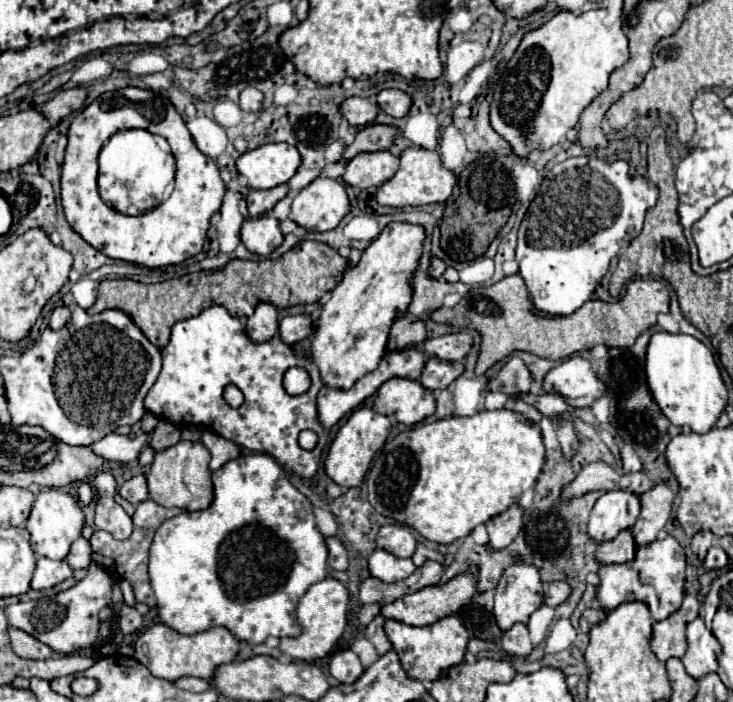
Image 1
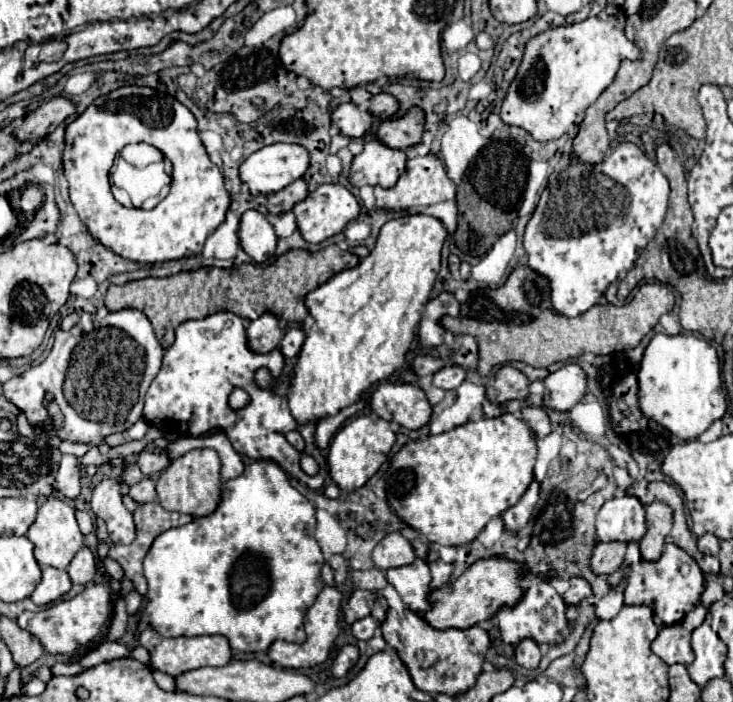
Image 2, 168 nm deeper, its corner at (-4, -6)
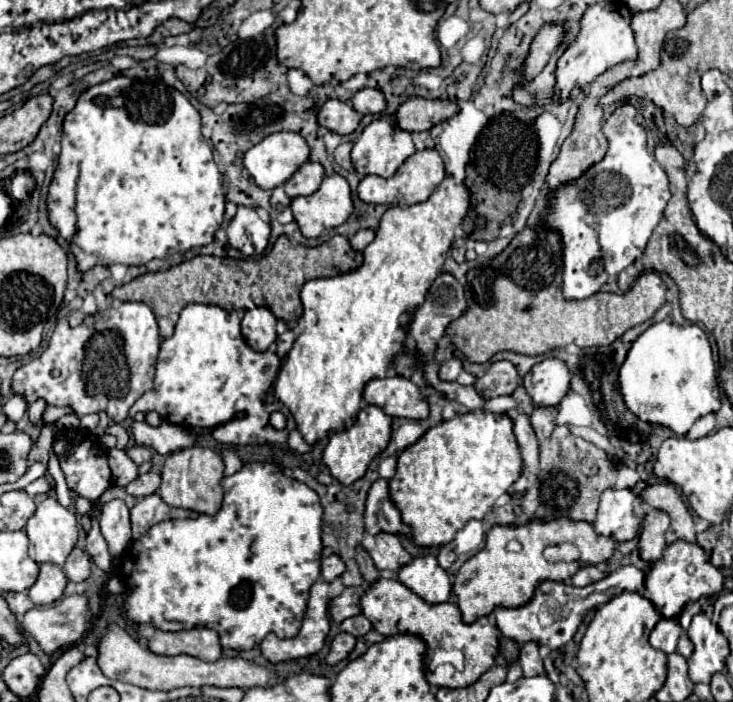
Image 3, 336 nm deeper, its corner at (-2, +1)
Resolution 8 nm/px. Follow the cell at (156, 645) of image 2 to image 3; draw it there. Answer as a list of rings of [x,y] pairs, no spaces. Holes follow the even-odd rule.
[[[141,624],[137,634],[139,640],[155,654],[163,654],[163,656],[189,654],[205,662],[215,662],[217,658],[221,658],[219,636],[215,630],[209,628],[163,632],[153,628],[151,624]]]

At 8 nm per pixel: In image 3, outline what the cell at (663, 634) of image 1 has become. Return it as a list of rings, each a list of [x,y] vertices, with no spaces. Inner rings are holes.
[[[661,618],[661,620],[655,624],[649,642],[651,642],[653,648],[671,654],[677,652],[679,636],[681,636],[683,632],[687,634],[685,630],[681,630],[681,626],[679,626],[679,622],[677,622],[675,618]]]

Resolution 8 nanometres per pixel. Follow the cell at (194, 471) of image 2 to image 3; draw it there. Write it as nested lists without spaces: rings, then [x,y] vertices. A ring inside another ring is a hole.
[[[191,446],[173,452],[163,466],[161,472],[161,488],[159,496],[175,508],[187,508],[195,510],[199,514],[217,514],[223,502],[223,490],[221,490],[221,478],[223,478],[223,458],[211,448],[203,446]]]

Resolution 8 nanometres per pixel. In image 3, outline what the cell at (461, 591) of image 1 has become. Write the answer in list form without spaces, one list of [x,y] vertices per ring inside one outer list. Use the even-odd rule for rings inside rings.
[[[555,518],[555,520],[531,520],[523,526],[505,526],[495,524],[485,538],[485,546],[469,558],[461,570],[455,574],[453,580],[453,594],[457,598],[457,606],[461,608],[463,622],[471,624],[481,616],[489,616],[495,608],[505,606],[523,606],[533,598],[533,590],[543,580],[557,580],[563,582],[571,578],[579,568],[591,564],[603,564],[611,558],[615,550],[615,540],[605,538],[593,530],[589,522],[573,522],[573,518]],[[507,542],[517,542],[521,546],[519,552],[507,550]],[[571,542],[579,548],[581,558],[575,562],[557,562],[551,564],[543,558],[543,550],[553,544]]]

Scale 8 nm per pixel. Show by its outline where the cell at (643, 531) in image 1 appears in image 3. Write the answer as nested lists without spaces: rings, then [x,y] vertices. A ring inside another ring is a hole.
[[[649,510],[639,534],[639,552],[647,564],[653,564],[663,558],[665,550],[665,532],[669,528],[669,516],[663,510]]]

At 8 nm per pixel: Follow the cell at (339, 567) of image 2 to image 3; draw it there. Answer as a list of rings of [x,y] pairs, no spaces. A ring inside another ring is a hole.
[[[331,554],[329,558],[325,558],[321,562],[321,578],[325,582],[333,582],[337,576],[341,576],[345,572],[345,564],[337,554]]]

